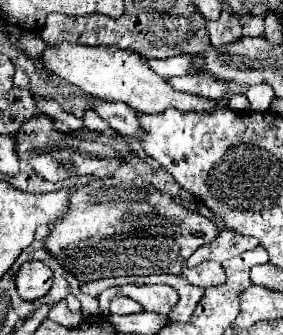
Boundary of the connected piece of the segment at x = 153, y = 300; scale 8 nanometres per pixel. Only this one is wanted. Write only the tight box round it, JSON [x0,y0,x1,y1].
[99,284,177,316]

